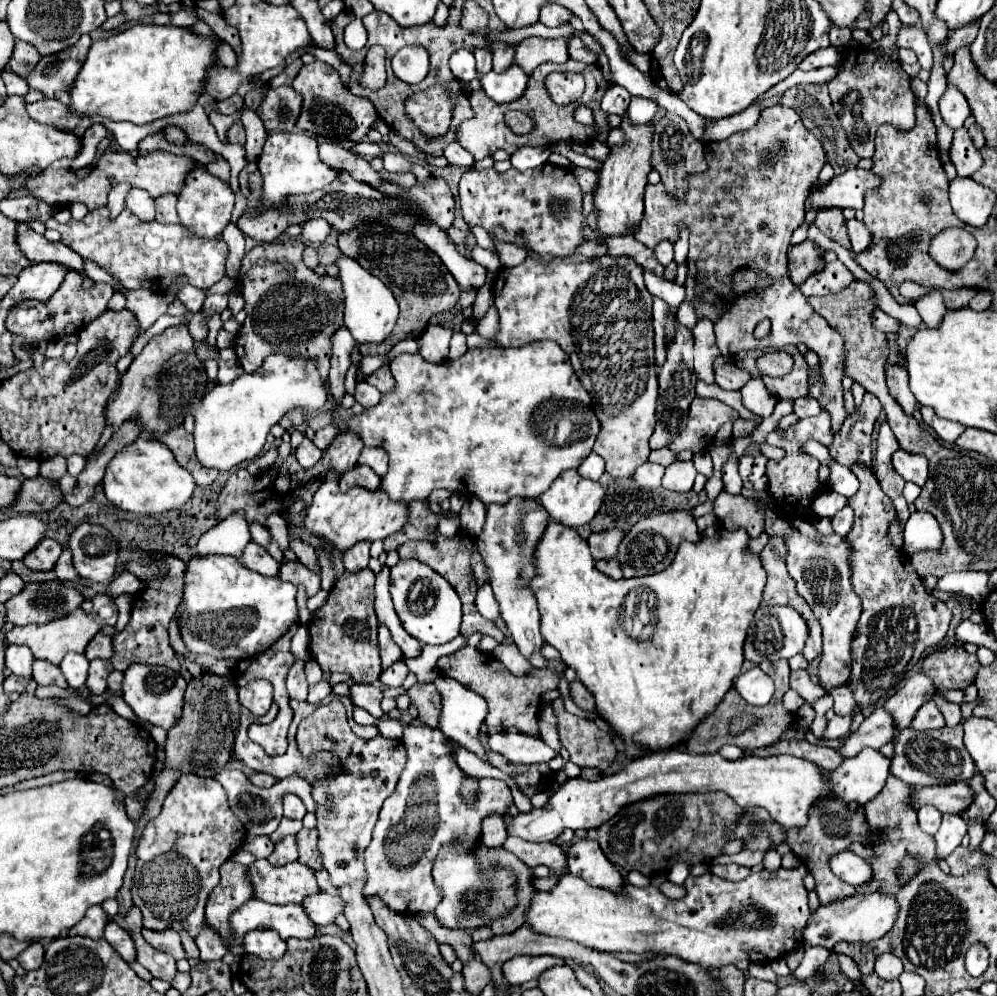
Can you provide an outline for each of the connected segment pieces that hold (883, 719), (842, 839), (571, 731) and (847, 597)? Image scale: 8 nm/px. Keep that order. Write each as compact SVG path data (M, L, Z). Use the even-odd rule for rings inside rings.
M882 706L874 708L874 712L864 718L858 732L850 734L850 738L844 742L840 754L844 758L850 758L850 756L856 756L864 748L878 750L884 744L892 742L894 730L896 730L896 724L894 724L892 714Z
M820 798L812 804L812 808L808 810L808 822L806 826L800 828L784 828L784 836L786 836L786 844L790 846L790 850L802 860L802 864L808 868L808 872L814 876L816 880L816 892L820 902L834 902L838 898L844 896L852 896L856 892L854 886L846 884L844 880L840 880L828 866L828 860L832 854L838 854L842 850L848 850L852 842L874 842L876 834L874 830L868 826L866 822L866 814L864 814L864 806L860 806L858 810L850 810L848 804L844 800L836 800L836 798Z
M562 696L552 702L552 708L558 718L560 742L568 750L570 760L580 768L594 766L604 772L618 754L610 734L600 730L594 718L580 718L566 712Z
M760 506L762 516L764 516L764 532L772 536L782 536L786 538L786 568L792 580L796 582L796 592L810 604L812 612L816 614L822 630L824 630L824 650L822 650L822 662L818 668L818 676L824 688L832 688L838 684L848 682L850 676L850 664L852 664L852 654L850 654L850 642L856 632L856 624L860 618L860 596L854 592L850 576L852 576L852 546L846 536L840 534L828 534L822 536L820 540L812 540L804 534L800 534L780 512L764 510Z

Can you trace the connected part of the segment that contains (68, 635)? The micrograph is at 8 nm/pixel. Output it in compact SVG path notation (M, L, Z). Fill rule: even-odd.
M76 608L74 612L70 612L68 616L62 616L58 620L46 622L46 624L28 624L28 626L16 626L14 630L6 632L6 640L8 644L26 644L34 658L38 660L48 660L52 664L60 664L60 660L68 654L68 652L84 652L88 642L100 632L102 626L108 626L110 620L102 616L102 608L98 610L90 610L84 612L82 608Z

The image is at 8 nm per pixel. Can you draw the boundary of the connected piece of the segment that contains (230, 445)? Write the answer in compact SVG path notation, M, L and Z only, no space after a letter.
M272 354L256 372L244 372L236 380L224 386L214 386L200 402L200 406L194 410L196 416L196 428L194 428L194 440L196 440L196 456L200 464L206 468L216 468L220 472L228 472L234 466L238 466L244 460L254 460L274 424L280 422L280 418L294 410L294 408L310 408L312 412L318 412L324 408L328 398L328 390L324 386L324 380L320 378L320 372L316 368L316 360L310 356L286 356L286 354Z

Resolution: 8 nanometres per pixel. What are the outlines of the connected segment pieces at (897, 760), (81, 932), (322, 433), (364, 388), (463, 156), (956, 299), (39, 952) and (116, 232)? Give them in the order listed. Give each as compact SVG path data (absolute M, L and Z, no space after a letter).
M962 724L954 728L944 726L940 730L926 730L926 732L904 728L894 738L894 756L890 772L910 786L936 786L970 780L976 774L976 770L968 756L968 750L962 744Z
M92 906L92 908L88 908L84 920L80 920L80 924L70 928L68 936L86 936L92 940L102 938L106 922L108 922L108 914L100 906Z
M326 426L326 428L322 428L322 430L318 430L316 432L316 436L312 438L312 442L320 448L320 450L326 450L328 448L328 444L334 440L334 436L336 436L338 432L336 432L336 428L332 428L332 426Z
M358 382L358 384L356 384L356 394L354 394L354 398L356 398L356 402L360 402L364 408L370 408L370 406L376 406L376 404L380 402L382 394L380 394L378 388L370 386L368 382Z
M452 142L446 146L444 156L448 158L448 164L452 166L464 166L464 168L472 168L476 164L476 158L472 154L468 154L458 142Z
M958 288L958 290L940 289L943 301L947 309L956 310L956 308L964 308L968 306L970 298L976 294L976 290L968 290L968 288Z
M36 942L36 944L28 946L24 952L20 952L20 954L16 956L16 960L20 962L20 966L22 966L24 970L36 970L36 968L40 968L42 962L44 962L44 946L42 946L40 942Z
M104 206L90 210L82 220L72 218L68 224L49 218L45 226L60 232L60 242L84 260L96 262L128 290L152 288L156 292L166 292L168 284L178 276L184 276L192 286L206 290L226 274L228 244L222 238L198 238L180 224L166 226L156 220L142 222L130 210L122 210L116 218L110 218L110 210Z

